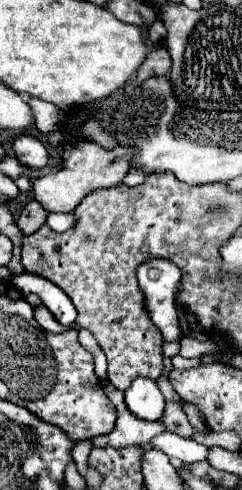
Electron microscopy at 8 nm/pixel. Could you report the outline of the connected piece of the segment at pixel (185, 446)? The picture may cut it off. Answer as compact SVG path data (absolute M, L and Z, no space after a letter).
M164 432L156 436L150 444L152 448L162 450L170 458L180 458L182 462L202 462L202 444L192 438L180 438L174 432Z

